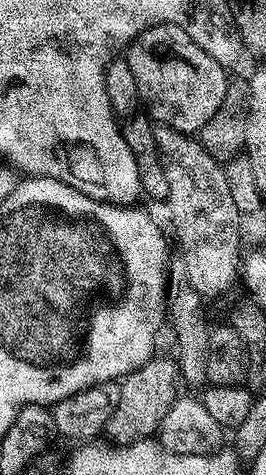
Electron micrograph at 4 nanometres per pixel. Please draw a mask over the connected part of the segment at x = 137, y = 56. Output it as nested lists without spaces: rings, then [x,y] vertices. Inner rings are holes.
[[[154,25],[137,35],[127,46],[125,59],[133,70],[140,102],[152,122],[164,129],[198,134],[199,129],[213,119],[217,107],[221,107],[221,99],[225,99],[228,70],[217,63],[213,55],[201,51],[193,39],[184,37],[175,25]]]

